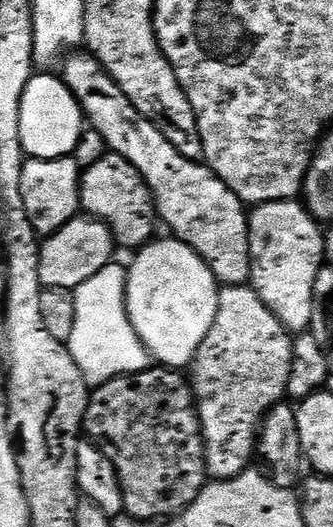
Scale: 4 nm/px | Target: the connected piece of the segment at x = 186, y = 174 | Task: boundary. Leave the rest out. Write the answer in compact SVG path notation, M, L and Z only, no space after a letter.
M72 52L62 58L62 65L63 81L77 99L86 124L103 136L110 152L129 159L129 163L137 167L151 188L158 220L162 224L164 221L178 240L184 241L193 252L201 255L220 286L247 285L251 279L247 226L249 213L243 200L206 164L181 155L181 151L177 151L177 147L165 139L162 131L140 115L133 103L129 103L125 91L117 87L93 54Z

